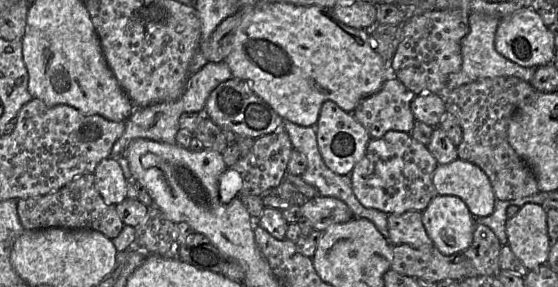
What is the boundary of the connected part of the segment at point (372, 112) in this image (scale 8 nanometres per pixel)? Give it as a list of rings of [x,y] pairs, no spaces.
[[[391,78],[377,93],[360,101],[352,115],[372,139],[388,131],[410,134],[416,121],[410,109],[415,96],[400,80]]]

